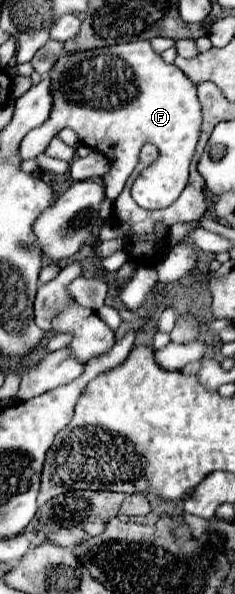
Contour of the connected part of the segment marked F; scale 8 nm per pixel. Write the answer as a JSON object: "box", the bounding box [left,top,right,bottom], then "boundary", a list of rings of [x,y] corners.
{"box":[18,40,202,210],"boundary":[[[138,40],[76,54],[64,52],[50,70],[50,78],[54,96],[52,114],[20,142],[18,156],[22,160],[36,158],[52,136],[62,128],[72,128],[82,144],[116,162],[116,172],[104,174],[106,196],[114,200],[136,168],[144,144],[136,147],[145,140],[160,150],[160,160],[134,180],[132,198],[146,210],[166,208],[176,202],[188,183],[190,160],[200,138],[202,112],[196,86],[174,64],[166,64],[148,40]]]}

